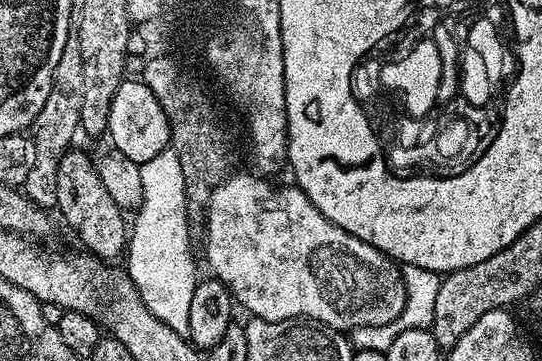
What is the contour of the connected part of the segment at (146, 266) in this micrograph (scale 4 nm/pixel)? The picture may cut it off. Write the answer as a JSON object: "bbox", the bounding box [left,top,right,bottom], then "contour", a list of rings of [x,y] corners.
{"bbox":[127,154,196,335],"contour":[[[161,154],[161,158],[153,158],[149,166],[145,166],[145,205],[139,216],[141,222],[131,227],[127,238],[127,271],[132,274],[135,288],[143,304],[147,304],[151,316],[167,324],[167,328],[171,328],[176,334],[186,335],[186,321],[191,317],[191,308],[183,308],[185,300],[181,300],[179,296],[183,296],[185,290],[195,290],[196,286],[185,286],[191,282],[183,282],[183,278],[196,278],[196,274],[183,272],[187,268],[185,264],[190,264],[188,254],[191,219],[189,209],[183,207],[181,201],[183,167],[178,166],[178,161],[178,157],[172,154]]]}

